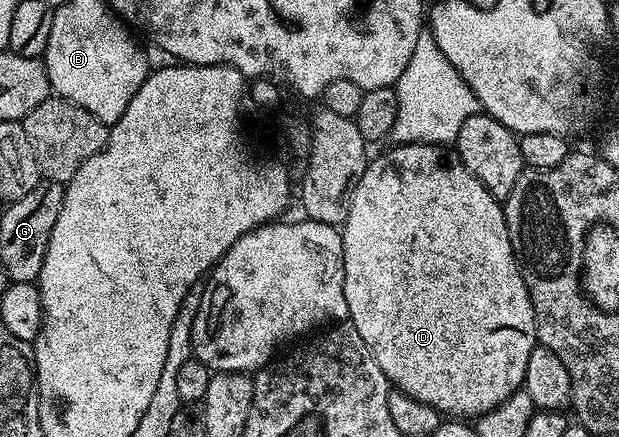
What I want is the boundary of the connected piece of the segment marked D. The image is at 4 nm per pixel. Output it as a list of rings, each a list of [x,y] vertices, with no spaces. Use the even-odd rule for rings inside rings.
[[[426,142],[396,144],[385,154],[369,161],[364,175],[352,187],[346,202],[342,223],[342,252],[344,253],[344,291],[346,292],[347,321],[356,329],[358,336],[366,340],[366,348],[378,360],[378,368],[386,372],[389,383],[403,394],[409,394],[422,404],[439,410],[441,415],[456,420],[475,420],[481,414],[489,414],[508,397],[521,389],[526,376],[526,363],[530,352],[538,345],[536,341],[536,317],[530,300],[530,292],[522,280],[520,266],[516,263],[514,248],[510,244],[510,232],[506,228],[506,216],[501,199],[495,198],[461,163],[455,153],[444,146]]]

